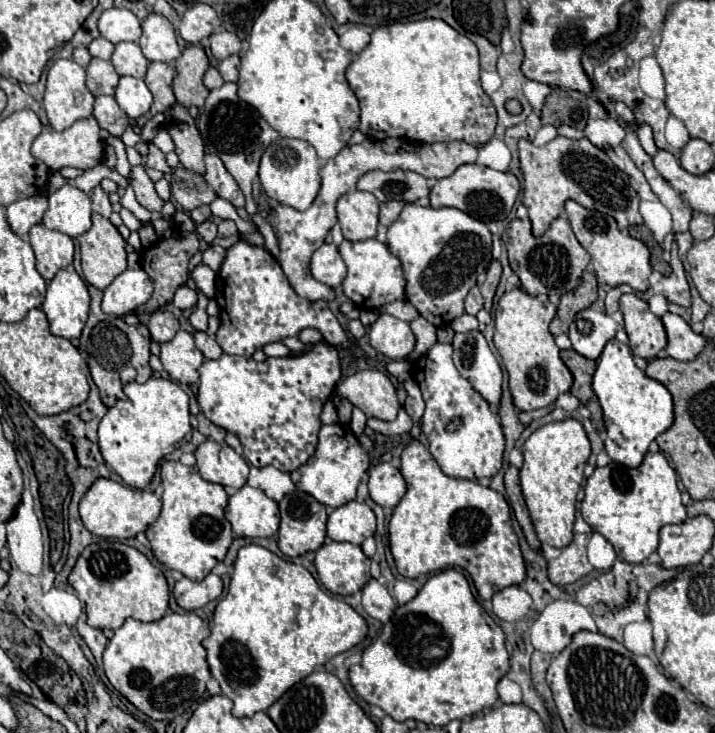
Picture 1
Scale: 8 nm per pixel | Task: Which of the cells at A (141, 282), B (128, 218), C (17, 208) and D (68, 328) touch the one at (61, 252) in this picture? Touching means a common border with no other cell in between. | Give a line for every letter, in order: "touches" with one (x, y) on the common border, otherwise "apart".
A: apart
B: apart
C: touches (31, 227)
D: touches (57, 272)

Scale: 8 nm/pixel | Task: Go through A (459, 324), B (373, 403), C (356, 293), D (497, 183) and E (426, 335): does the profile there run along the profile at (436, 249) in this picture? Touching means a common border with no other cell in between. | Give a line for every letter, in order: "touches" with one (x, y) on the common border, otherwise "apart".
A: touches (457, 317)
B: apart
C: touches (400, 266)
D: touches (460, 210)
E: touches (427, 320)

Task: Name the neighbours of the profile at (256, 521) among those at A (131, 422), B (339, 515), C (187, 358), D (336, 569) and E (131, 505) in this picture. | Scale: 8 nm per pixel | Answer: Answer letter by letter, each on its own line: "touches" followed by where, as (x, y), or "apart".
A: apart
B: apart
C: apart
D: apart
E: apart

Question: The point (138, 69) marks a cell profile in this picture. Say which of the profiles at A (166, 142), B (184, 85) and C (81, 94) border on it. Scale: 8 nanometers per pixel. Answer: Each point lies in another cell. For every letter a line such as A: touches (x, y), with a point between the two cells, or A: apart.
A: apart
B: apart
C: apart

